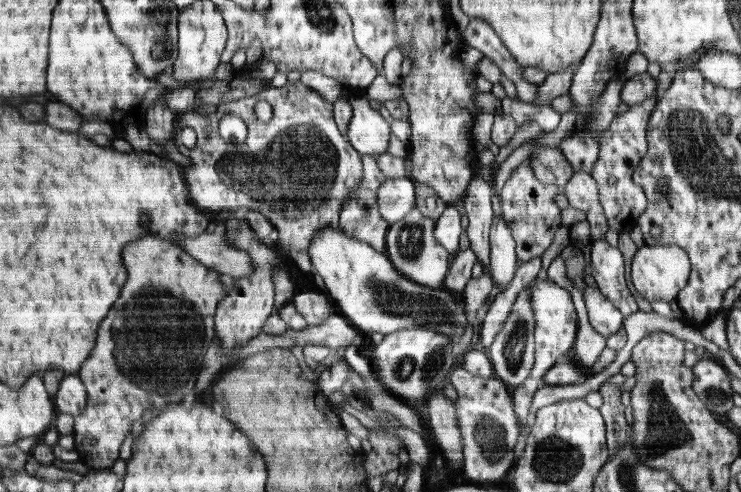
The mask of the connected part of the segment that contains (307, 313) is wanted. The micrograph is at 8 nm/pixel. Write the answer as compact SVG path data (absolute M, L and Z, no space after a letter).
M314 288L296 291L292 301L303 321L310 326L318 326L333 314L339 313L334 300L325 292Z

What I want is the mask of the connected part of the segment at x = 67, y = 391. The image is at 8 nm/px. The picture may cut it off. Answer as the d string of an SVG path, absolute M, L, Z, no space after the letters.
M65 375L56 394L56 407L60 412L73 417L78 416L86 408L87 400L86 386L79 375Z

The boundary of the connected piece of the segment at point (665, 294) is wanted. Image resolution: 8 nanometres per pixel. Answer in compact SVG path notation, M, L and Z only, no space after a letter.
M644 245L634 255L632 264L628 266L630 278L634 288L644 299L652 302L662 300L671 302L686 286L691 275L691 262L688 253L678 245Z

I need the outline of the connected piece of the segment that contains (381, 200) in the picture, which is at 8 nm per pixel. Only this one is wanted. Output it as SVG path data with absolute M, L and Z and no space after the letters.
M394 178L378 188L378 211L390 225L402 223L408 212L416 208L416 193L412 179Z

